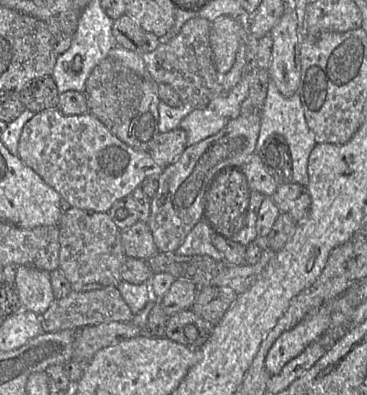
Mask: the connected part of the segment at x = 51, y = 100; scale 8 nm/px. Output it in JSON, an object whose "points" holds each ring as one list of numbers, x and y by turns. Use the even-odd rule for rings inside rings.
{"points":[[43,76,26,83,19,89,20,101,33,113,57,109,59,92,52,76]]}

